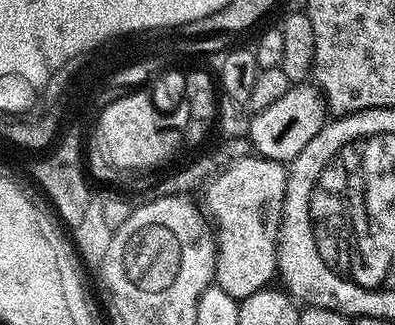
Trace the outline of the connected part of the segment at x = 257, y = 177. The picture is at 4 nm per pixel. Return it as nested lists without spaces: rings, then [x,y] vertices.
[[[251,156],[232,162],[229,166],[219,169],[219,174],[207,181],[205,213],[212,223],[216,235],[216,268],[214,277],[216,285],[237,300],[243,300],[258,290],[267,289],[270,282],[278,274],[280,227],[282,224],[282,206],[286,202],[287,167],[281,162],[270,158]]]

